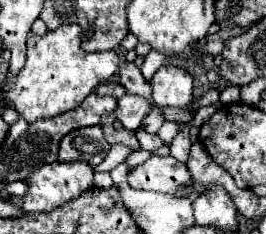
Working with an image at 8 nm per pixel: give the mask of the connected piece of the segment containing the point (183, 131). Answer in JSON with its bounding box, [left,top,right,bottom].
[169,122,191,162]

